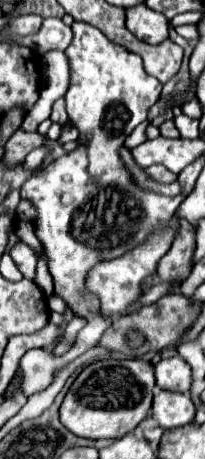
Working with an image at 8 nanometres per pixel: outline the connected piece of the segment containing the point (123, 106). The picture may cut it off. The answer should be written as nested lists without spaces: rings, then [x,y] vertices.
[[[73,22],[71,30],[73,42],[65,50],[71,62],[71,86],[65,94],[65,102],[69,120],[79,130],[79,146],[67,156],[33,172],[21,186],[21,198],[37,208],[37,218],[33,222],[35,236],[45,248],[55,294],[73,310],[73,314],[87,316],[89,324],[79,332],[77,342],[69,352],[55,356],[41,348],[29,350],[21,358],[19,390],[25,396],[45,390],[53,382],[55,372],[93,348],[109,328],[109,316],[97,316],[99,300],[85,288],[89,268],[101,260],[123,256],[137,244],[143,244],[149,238],[149,232],[165,228],[187,196],[167,198],[141,188],[119,156],[125,138],[137,124],[147,120],[149,108],[159,100],[161,82],[145,72],[143,60],[137,54],[113,44],[101,30],[85,22]]]

